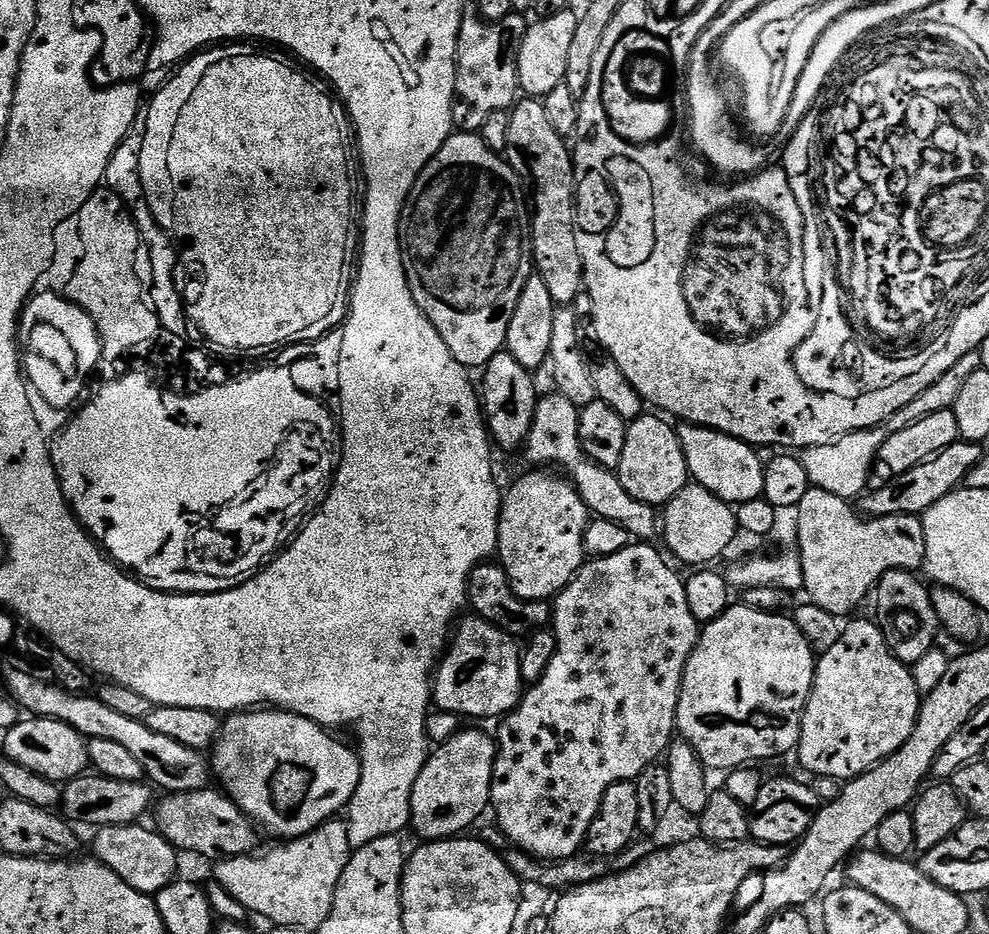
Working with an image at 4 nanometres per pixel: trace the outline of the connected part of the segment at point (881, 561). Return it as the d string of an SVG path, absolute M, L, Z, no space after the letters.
M809 487L808 493L794 508L796 514L796 540L800 543L798 555L804 575L804 589L811 603L822 606L838 618L847 617L864 599L869 599L883 572L891 568L916 570L924 563L926 538L924 521L919 515L914 516L873 516L865 518L849 501L838 498L821 488Z

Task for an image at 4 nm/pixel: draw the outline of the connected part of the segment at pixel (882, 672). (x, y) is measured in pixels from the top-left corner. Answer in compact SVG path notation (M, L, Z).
M849 619L843 625L838 642L834 642L834 646L830 646L830 650L826 650L816 661L816 677L812 683L812 693L808 699L808 704L804 707L804 717L800 723L800 742L798 745L798 753L800 752L800 764L808 772L813 772L816 776L829 776L832 780L840 780L839 782L847 782L860 776L863 772L869 772L876 764L881 764L887 756L894 754L906 742L906 738L910 738L910 734L916 725L916 719L920 713L920 701L922 693L918 690L918 686L912 677L911 667L907 664L901 664L900 659L888 649L888 643L881 632L879 626L871 619L868 620L852 620Z

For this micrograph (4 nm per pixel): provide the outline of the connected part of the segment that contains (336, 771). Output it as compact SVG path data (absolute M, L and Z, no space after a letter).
M241 710L235 714L229 715L227 719L220 725L220 733L216 736L216 743L210 749L210 768L220 779L219 787L224 795L228 796L235 802L246 815L251 818L253 824L264 828L272 836L280 836L285 841L296 839L298 836L304 836L307 832L312 832L313 829L323 824L326 820L331 820L337 814L343 813L347 809L348 804L352 800L352 795L355 793L355 788L359 784L360 776L360 758L355 751L350 747L347 748L340 740L335 740L333 733L329 729L321 728L319 724L313 720L307 720L301 716L296 716L292 712L283 710Z

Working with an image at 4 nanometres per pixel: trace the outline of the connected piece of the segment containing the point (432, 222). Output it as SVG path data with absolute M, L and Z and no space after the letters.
M462 132L448 137L448 141L440 147L438 154L434 154L432 161L421 170L406 202L400 211L400 253L402 254L402 266L406 274L406 282L410 286L410 294L414 302L426 314L426 318L442 334L442 342L450 349L450 354L459 364L469 370L483 369L485 364L494 358L494 354L505 351L506 330L510 326L510 318L514 312L514 306L522 294L524 284L530 275L530 260L526 255L526 200L522 195L520 179L514 174L507 159L487 148L479 135Z

